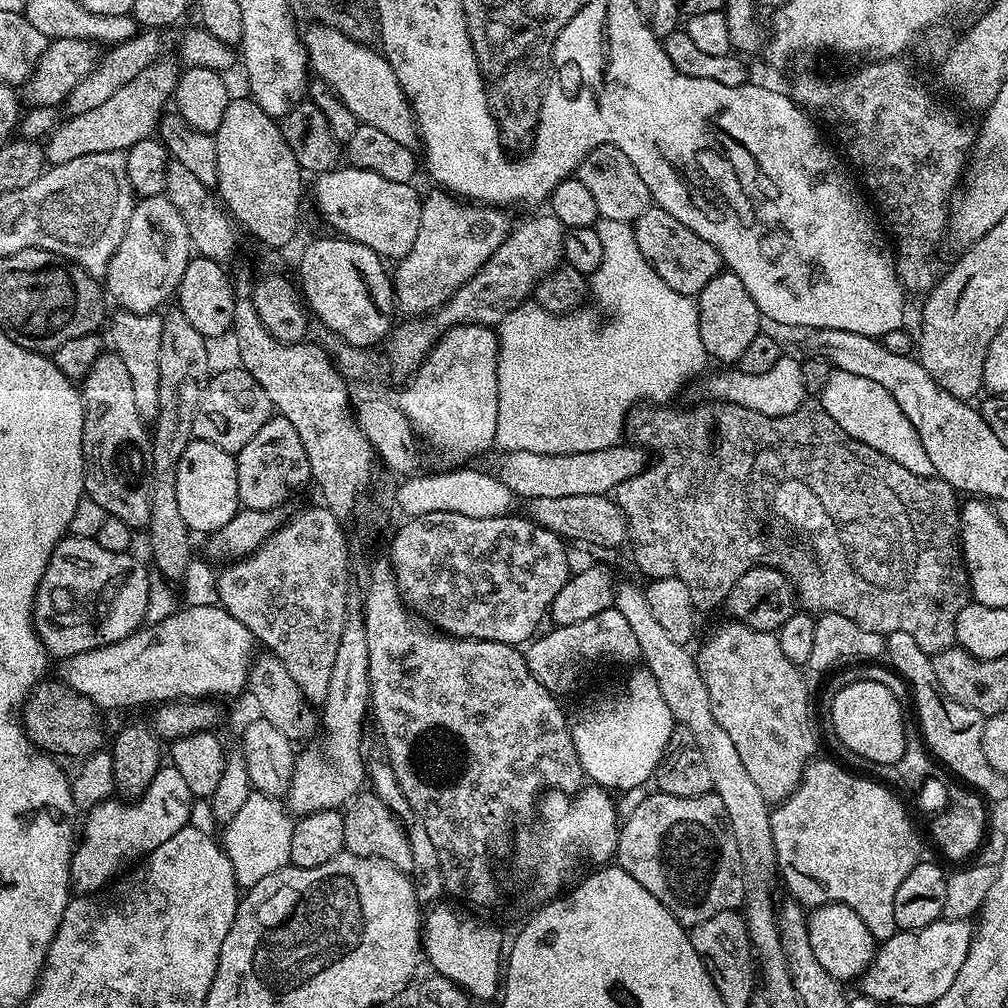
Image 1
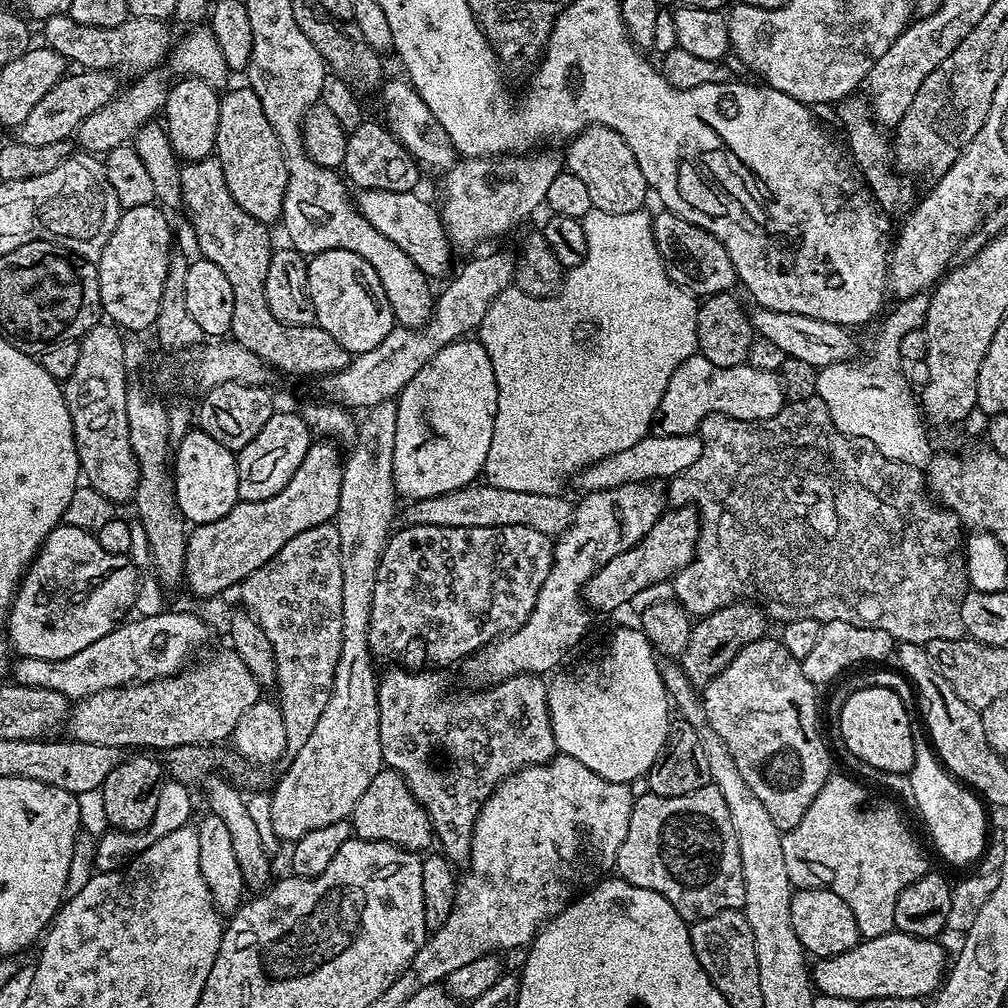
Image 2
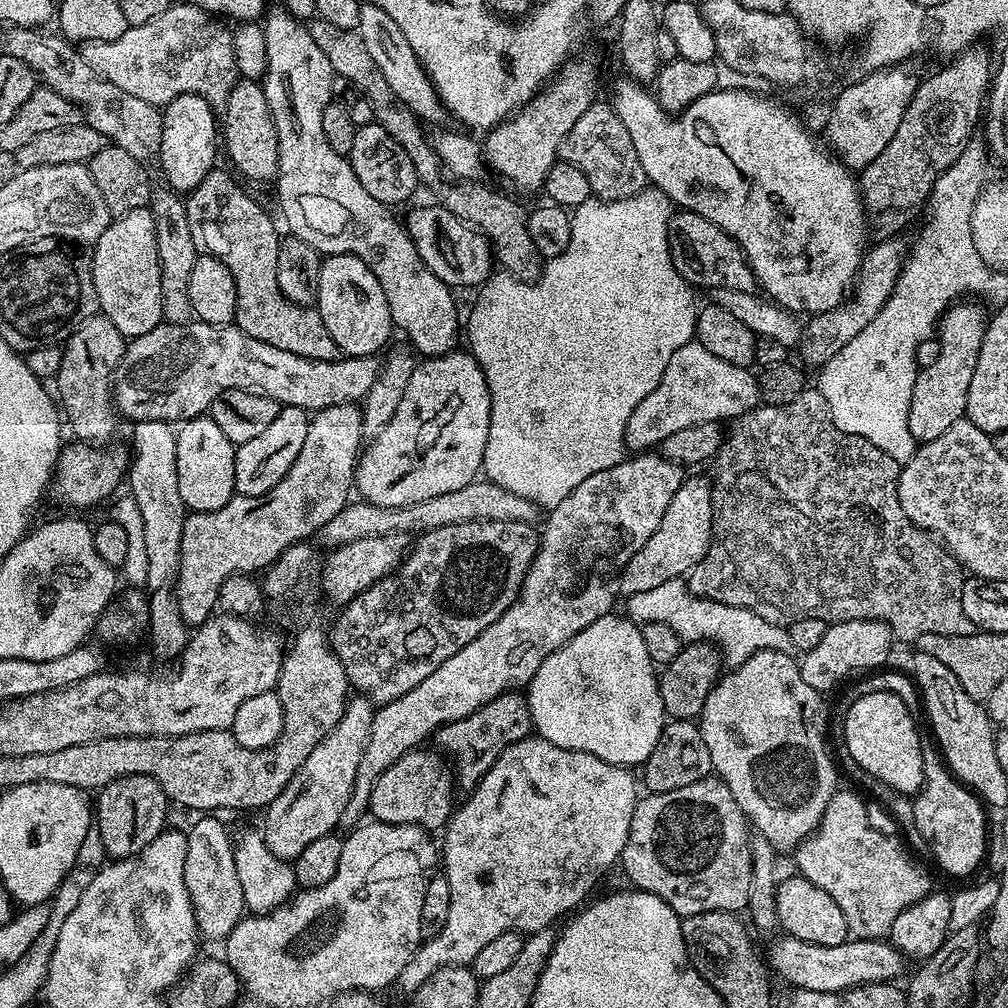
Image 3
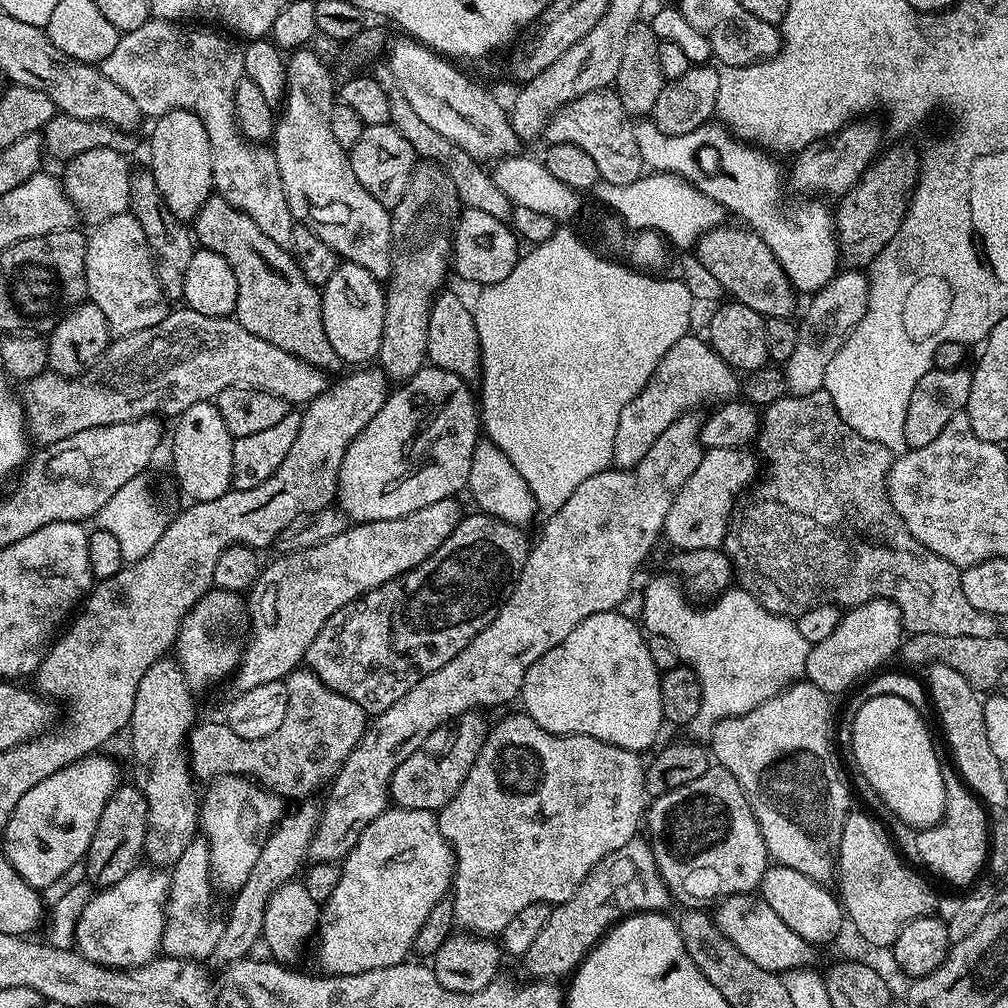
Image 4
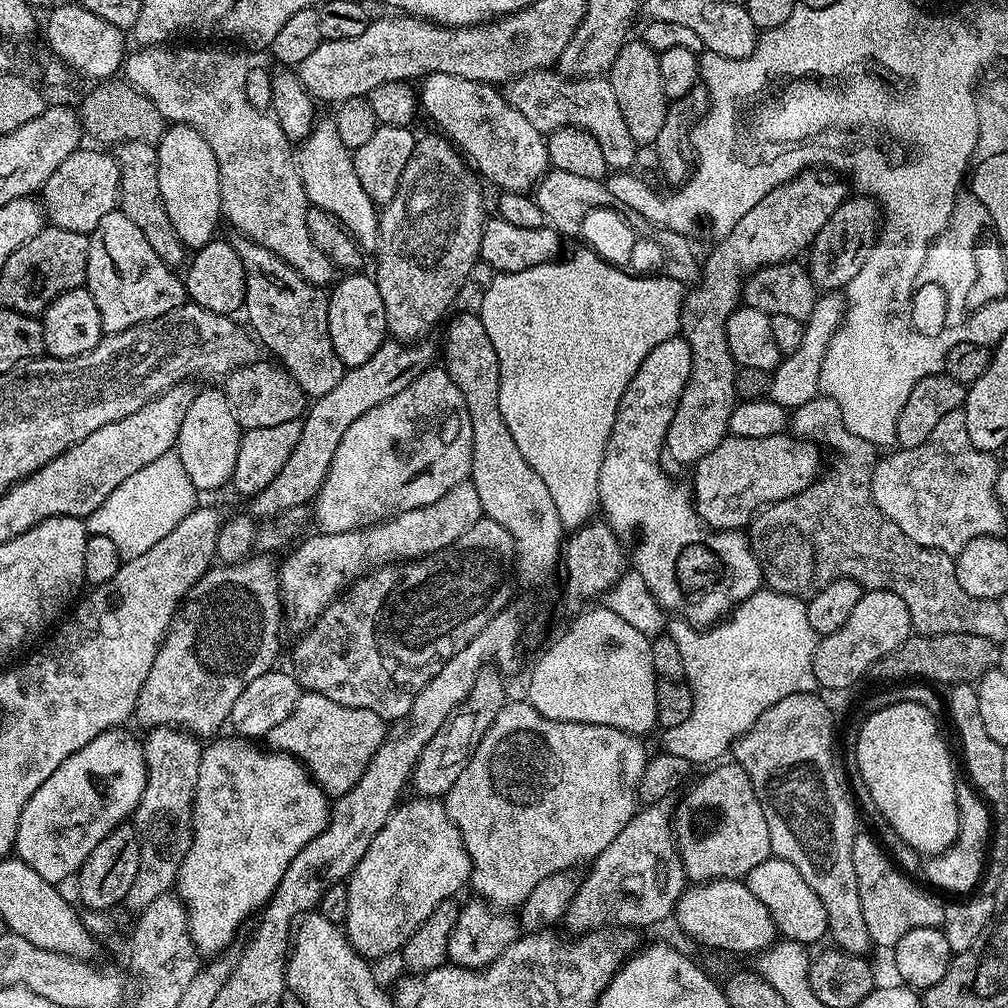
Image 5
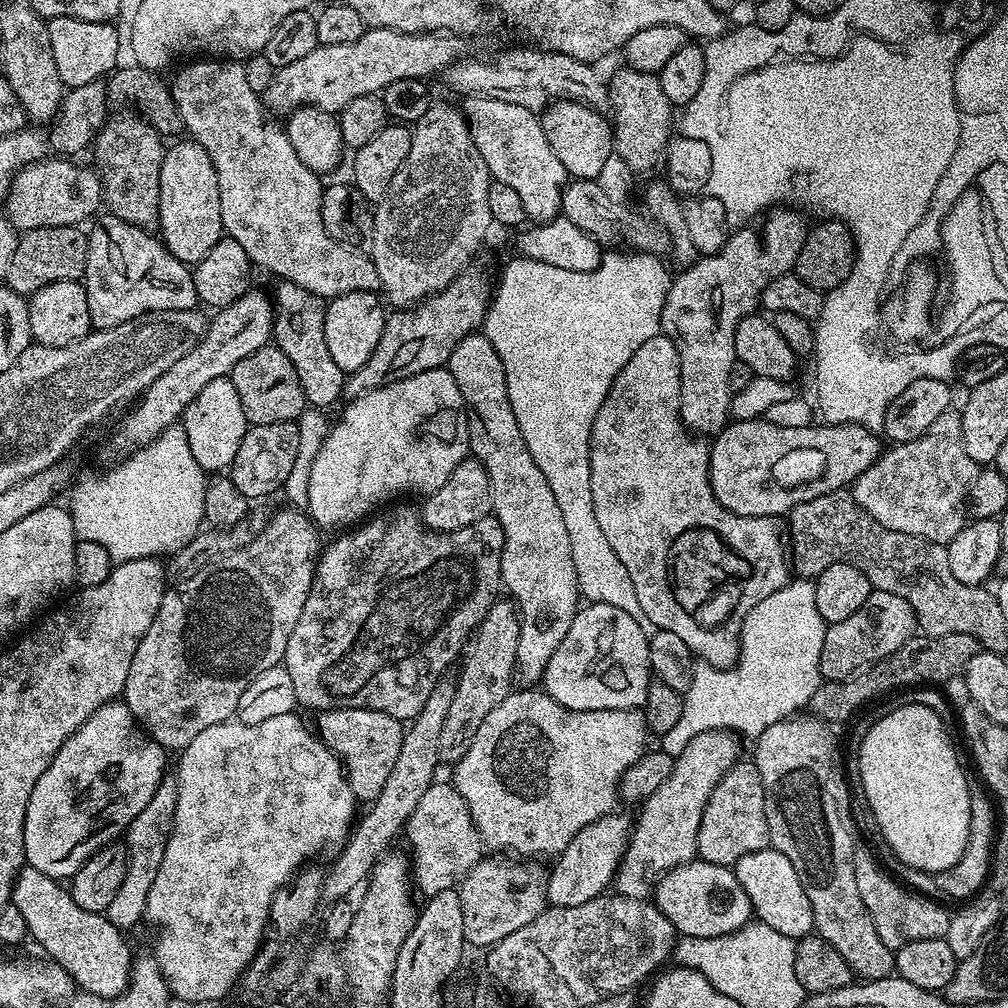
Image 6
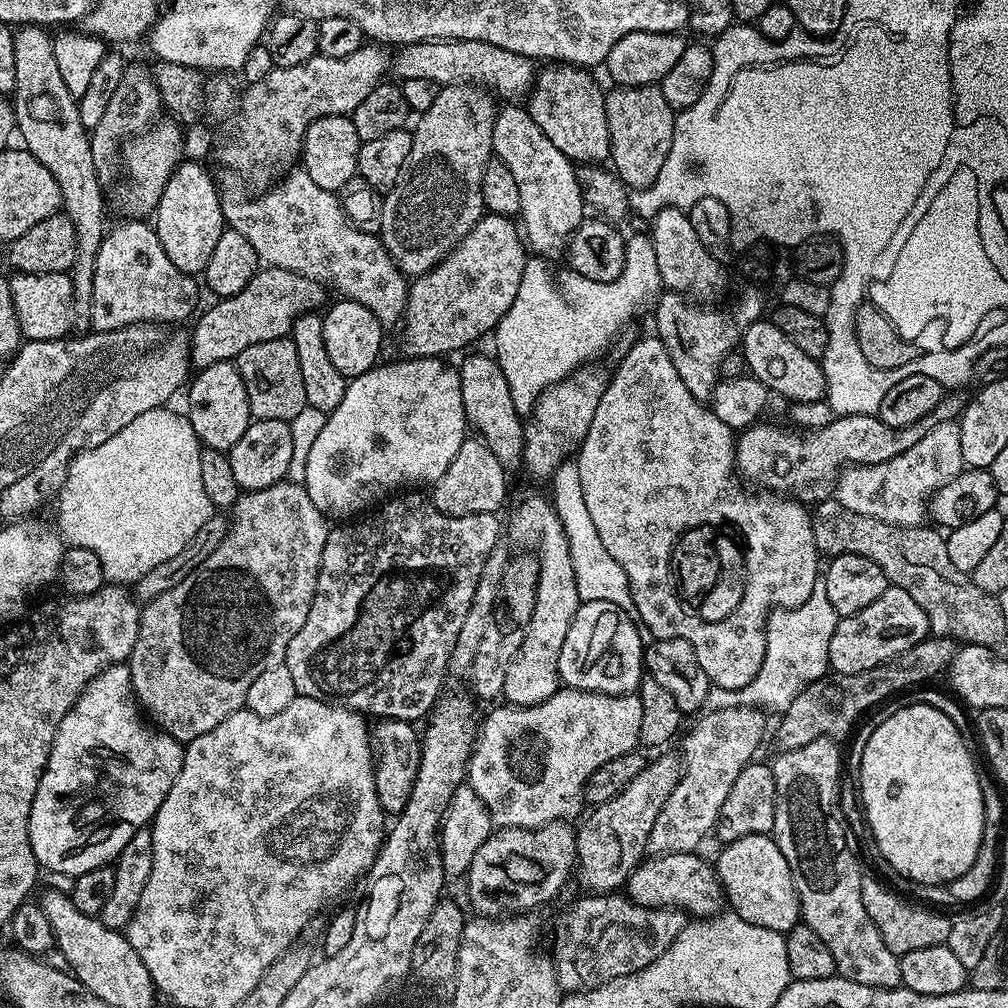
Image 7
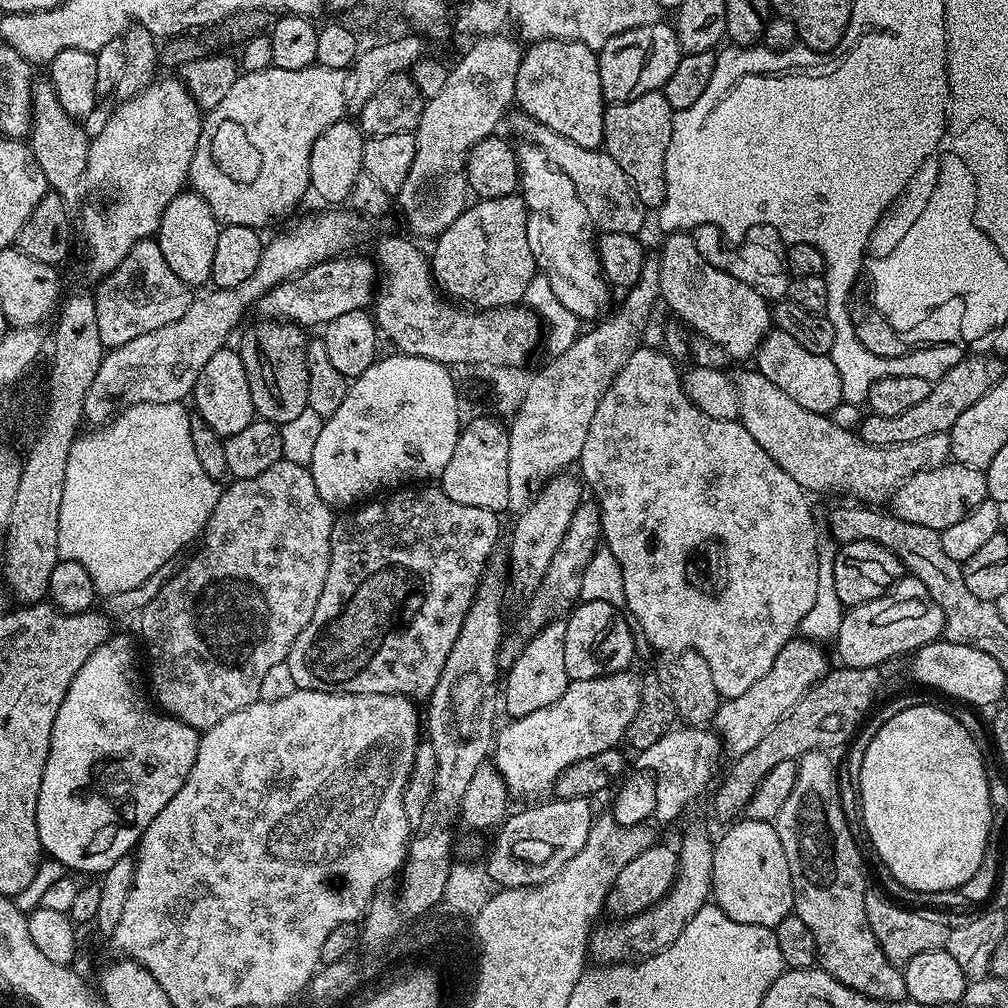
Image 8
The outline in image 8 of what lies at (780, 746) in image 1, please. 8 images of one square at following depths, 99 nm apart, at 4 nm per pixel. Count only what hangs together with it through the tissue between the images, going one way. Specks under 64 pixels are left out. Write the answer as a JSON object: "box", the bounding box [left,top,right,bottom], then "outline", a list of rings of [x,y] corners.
{"box":[774,750,908,1000],"outline":[[[821,750],[799,757],[794,788],[774,821],[782,850],[786,850],[786,862],[790,862],[794,915],[810,926],[810,934],[814,934],[816,943],[816,959],[826,974],[863,996],[873,996],[875,1000],[902,1000],[908,994],[903,971],[892,964],[886,954],[882,954],[882,946],[878,946],[878,938],[874,938],[874,930],[870,930],[870,922],[866,918],[866,894],[870,890],[870,880],[866,875],[866,865],[860,858],[861,845],[854,835],[853,825],[848,825],[844,817],[846,804],[838,794],[837,765],[832,765],[828,756],[831,755]]]}

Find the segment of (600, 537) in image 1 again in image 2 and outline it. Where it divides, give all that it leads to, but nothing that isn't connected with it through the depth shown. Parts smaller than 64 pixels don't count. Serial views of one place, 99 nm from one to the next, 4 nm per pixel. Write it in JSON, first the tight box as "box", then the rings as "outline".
{"box":[402,482,574,538],"outline":[[[473,482],[456,492],[405,503],[402,508],[402,520],[404,516],[405,525],[425,524],[455,528],[530,526],[530,530],[538,530],[538,534],[555,538],[570,526],[574,511],[573,505],[568,505],[562,497],[560,494],[530,494],[526,490],[498,490],[498,486],[487,482]]]}

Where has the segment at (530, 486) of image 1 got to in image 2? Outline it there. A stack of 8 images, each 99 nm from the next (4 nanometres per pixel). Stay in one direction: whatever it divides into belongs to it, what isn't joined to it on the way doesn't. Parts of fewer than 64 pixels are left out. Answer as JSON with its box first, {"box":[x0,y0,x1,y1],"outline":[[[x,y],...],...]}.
{"box":[575,432,704,493],"outline":[[[652,432],[639,439],[629,449],[619,454],[612,454],[609,458],[600,459],[587,467],[580,469],[575,475],[579,491],[589,493],[602,489],[610,489],[624,484],[654,482],[657,480],[673,479],[698,462],[701,457],[704,443],[697,433],[690,435],[662,435]]]}

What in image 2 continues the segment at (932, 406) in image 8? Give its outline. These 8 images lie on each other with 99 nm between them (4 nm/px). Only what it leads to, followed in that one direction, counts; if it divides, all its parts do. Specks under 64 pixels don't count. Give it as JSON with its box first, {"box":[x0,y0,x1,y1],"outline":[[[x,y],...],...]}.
{"box":[584,506,700,613],"outline":[[[676,506],[665,511],[654,522],[654,526],[634,547],[610,558],[584,584],[584,603],[593,613],[612,612],[615,608],[628,606],[634,594],[655,583],[671,581],[696,557],[696,547],[700,541],[698,512],[692,506]]]}

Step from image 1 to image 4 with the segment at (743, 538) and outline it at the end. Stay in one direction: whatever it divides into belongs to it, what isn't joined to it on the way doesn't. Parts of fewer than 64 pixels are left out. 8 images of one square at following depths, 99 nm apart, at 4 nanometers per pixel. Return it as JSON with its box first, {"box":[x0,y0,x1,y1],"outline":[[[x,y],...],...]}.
{"box":[722,390,997,638],"outline":[[[821,390],[814,394],[802,394],[801,396],[785,394],[778,397],[775,402],[763,409],[762,415],[759,417],[759,432],[754,444],[755,447],[760,447],[758,456],[763,464],[762,475],[758,482],[751,485],[750,491],[743,497],[738,514],[733,515],[728,526],[728,533],[724,535],[722,551],[727,563],[729,565],[732,563],[733,570],[740,572],[739,587],[749,592],[766,611],[778,616],[795,618],[806,614],[806,610],[814,610],[814,606],[822,606],[823,604],[847,610],[857,608],[858,605],[871,600],[892,600],[898,606],[904,619],[905,629],[909,633],[946,634],[954,638],[990,638],[997,635],[997,617],[982,614],[982,610],[974,610],[974,606],[970,606],[966,594],[962,594],[961,569],[955,568],[946,558],[942,558],[926,546],[922,546],[922,542],[918,542],[909,534],[902,518],[894,510],[888,497],[887,481],[888,471],[892,469],[894,459],[892,452],[886,450],[886,446],[882,446],[882,442],[870,442],[870,438],[862,438],[862,434],[850,430],[850,426],[846,426],[840,415],[837,414],[834,402],[828,392]]]}

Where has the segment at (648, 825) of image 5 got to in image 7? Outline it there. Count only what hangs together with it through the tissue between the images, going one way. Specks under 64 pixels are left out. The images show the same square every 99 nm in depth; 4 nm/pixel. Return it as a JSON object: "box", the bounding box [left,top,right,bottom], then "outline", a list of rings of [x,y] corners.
{"box":[649,707,765,853],"outline":[[[755,707],[711,709],[699,717],[701,720],[688,733],[683,733],[680,780],[670,790],[662,810],[658,810],[654,826],[650,826],[649,853],[696,852],[699,844],[710,836],[720,817],[722,802],[730,794],[730,786],[734,786],[745,766],[753,763],[752,755],[764,736],[764,717],[765,713]]]}

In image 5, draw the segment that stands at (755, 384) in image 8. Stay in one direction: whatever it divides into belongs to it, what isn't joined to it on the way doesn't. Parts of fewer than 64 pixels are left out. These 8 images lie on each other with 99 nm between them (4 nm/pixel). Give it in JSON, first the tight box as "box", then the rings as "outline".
{"box":[872,408,1005,557],"outline":[[[963,408],[954,410],[934,426],[934,434],[917,448],[900,448],[887,453],[888,457],[877,459],[872,469],[872,500],[882,510],[906,538],[918,542],[924,548],[935,548],[947,556],[955,557],[974,538],[979,536],[1000,536],[1004,528],[1005,505],[996,497],[996,483],[1001,465],[996,464],[997,457],[983,452],[970,442],[966,434],[966,414]]]}

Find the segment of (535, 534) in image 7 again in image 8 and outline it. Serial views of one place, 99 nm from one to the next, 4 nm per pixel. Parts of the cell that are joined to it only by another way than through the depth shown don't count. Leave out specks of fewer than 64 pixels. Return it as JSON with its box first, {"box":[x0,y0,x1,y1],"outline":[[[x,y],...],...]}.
{"box":[502,618,570,717],"outline":[[[557,618],[546,624],[542,631],[534,634],[525,643],[522,651],[516,655],[516,660],[506,670],[505,678],[502,680],[502,708],[509,713],[509,717],[525,716],[534,714],[534,710],[542,710],[542,706],[550,706],[566,694],[566,686],[570,683],[566,674],[566,623]]]}

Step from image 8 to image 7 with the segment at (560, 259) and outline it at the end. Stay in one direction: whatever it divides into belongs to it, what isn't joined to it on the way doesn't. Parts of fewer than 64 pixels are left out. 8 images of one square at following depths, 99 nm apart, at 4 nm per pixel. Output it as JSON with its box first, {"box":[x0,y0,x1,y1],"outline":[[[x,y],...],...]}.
{"box":[492,106,586,258],"outline":[[[504,106],[497,111],[496,121],[492,127],[492,150],[495,159],[502,161],[506,170],[514,174],[514,182],[518,185],[518,195],[522,197],[518,220],[522,225],[522,236],[527,247],[531,251],[533,248],[536,251],[533,253],[544,258],[551,257],[551,252],[556,252],[559,248],[561,251],[567,245],[573,230],[586,216],[584,193],[577,180],[577,169],[573,161],[568,160],[566,154],[562,154],[562,150],[558,150],[558,146],[554,146],[554,142],[546,138],[546,134],[542,134],[542,130],[538,130],[538,122],[530,118],[528,109],[524,106]]]}

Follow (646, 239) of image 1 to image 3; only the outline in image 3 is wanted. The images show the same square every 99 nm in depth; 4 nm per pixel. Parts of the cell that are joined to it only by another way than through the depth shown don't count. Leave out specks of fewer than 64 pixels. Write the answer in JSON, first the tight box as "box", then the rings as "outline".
{"box":[668,211,757,291],"outline":[[[673,211],[672,221],[668,223],[668,252],[672,255],[673,269],[689,286],[695,286],[697,289],[757,291],[756,275],[748,265],[748,259],[738,242],[714,222],[702,218],[702,214]]]}

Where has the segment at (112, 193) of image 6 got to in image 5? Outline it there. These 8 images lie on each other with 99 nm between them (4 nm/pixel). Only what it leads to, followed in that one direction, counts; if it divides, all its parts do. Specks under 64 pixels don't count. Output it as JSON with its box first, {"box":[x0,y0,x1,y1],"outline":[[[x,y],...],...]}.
{"box":[114,142,186,270],"outline":[[[129,142],[128,144],[119,145],[114,152],[116,165],[120,171],[120,198],[118,201],[119,211],[126,214],[126,218],[130,218],[130,222],[134,222],[134,226],[138,226],[138,230],[142,230],[142,234],[146,237],[146,242],[150,242],[151,249],[154,254],[158,254],[158,258],[169,268],[176,270],[185,263],[186,249],[184,243],[178,238],[178,233],[174,230],[170,218],[166,214],[166,206],[162,202],[162,194],[158,190],[158,158],[156,157],[156,149],[153,145],[143,144],[142,142]]]}

